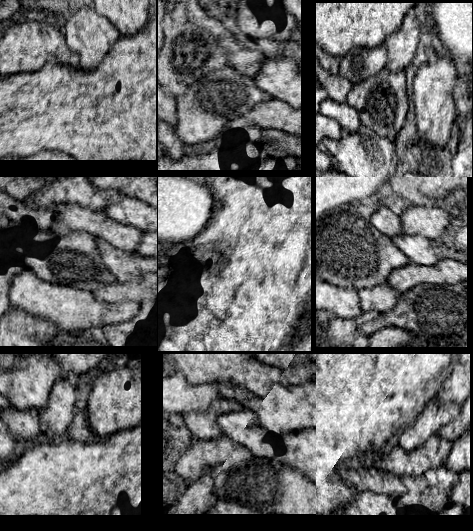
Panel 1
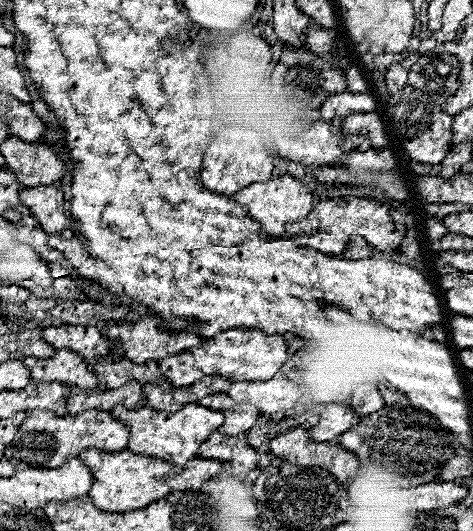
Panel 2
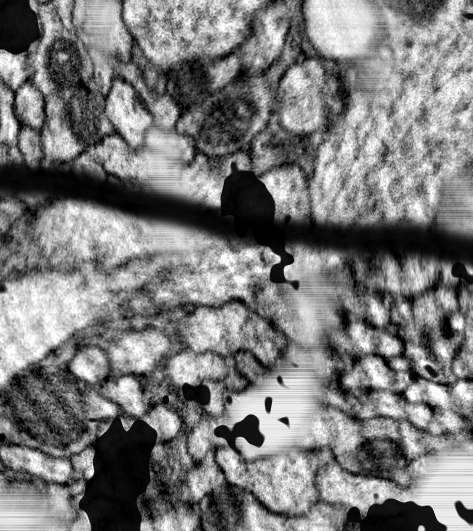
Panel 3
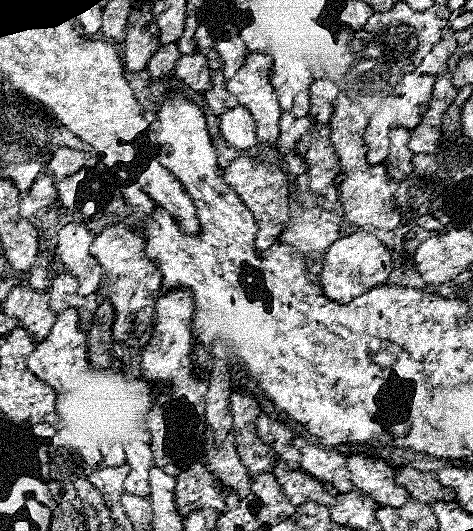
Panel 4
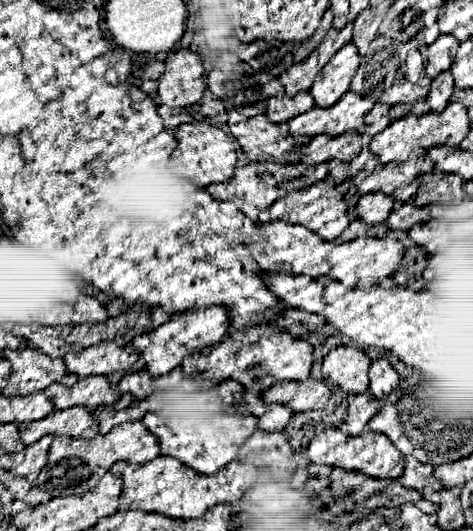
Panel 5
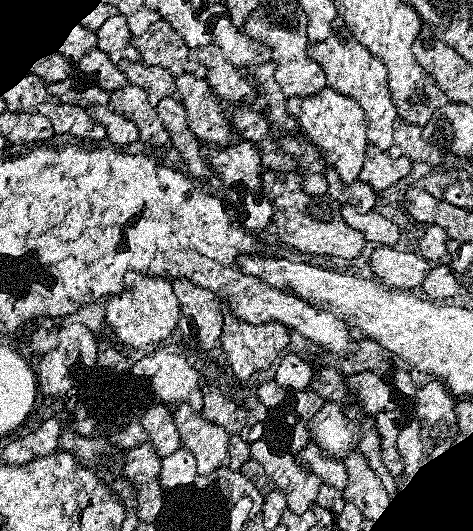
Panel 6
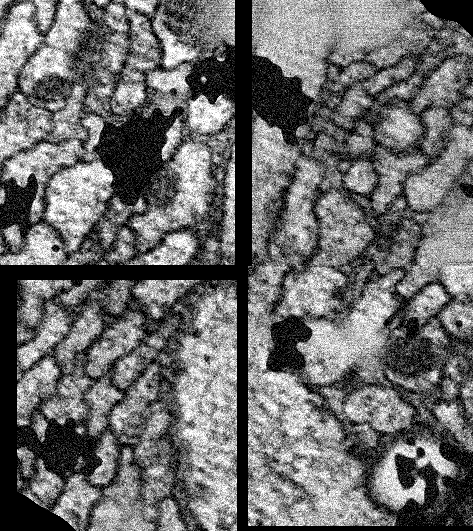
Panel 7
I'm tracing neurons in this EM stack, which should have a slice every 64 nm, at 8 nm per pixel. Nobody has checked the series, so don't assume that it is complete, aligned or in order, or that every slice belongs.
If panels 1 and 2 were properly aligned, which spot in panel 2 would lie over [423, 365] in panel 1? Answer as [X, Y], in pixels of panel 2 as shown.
[99, 210]

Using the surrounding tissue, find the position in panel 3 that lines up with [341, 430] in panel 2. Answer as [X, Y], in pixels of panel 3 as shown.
[118, 401]

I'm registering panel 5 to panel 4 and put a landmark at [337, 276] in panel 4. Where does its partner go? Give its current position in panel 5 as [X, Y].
[198, 170]

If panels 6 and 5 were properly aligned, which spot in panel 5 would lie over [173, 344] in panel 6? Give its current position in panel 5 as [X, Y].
[242, 155]

